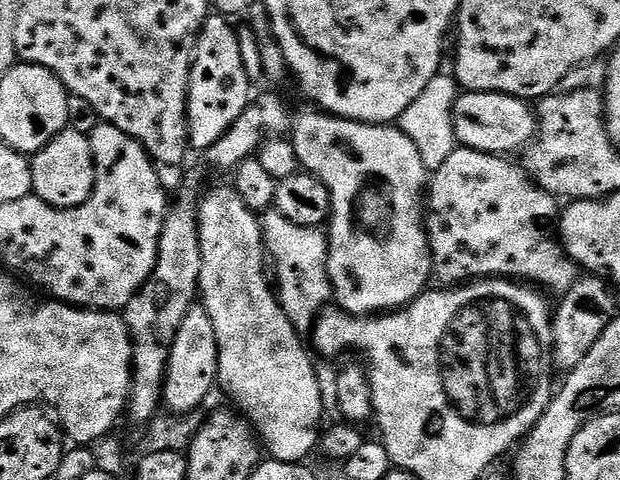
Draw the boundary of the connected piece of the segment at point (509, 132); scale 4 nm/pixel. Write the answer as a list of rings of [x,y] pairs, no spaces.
[[[462,92],[453,108],[453,122],[455,123],[458,146],[474,149],[480,153],[511,155],[509,153],[515,152],[516,149],[518,151],[524,150],[537,135],[537,114],[531,108],[530,102],[502,93]]]

